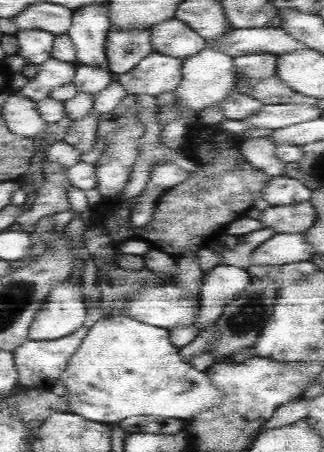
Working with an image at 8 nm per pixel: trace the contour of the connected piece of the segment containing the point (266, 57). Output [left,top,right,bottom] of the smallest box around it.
[234,53,278,79]

